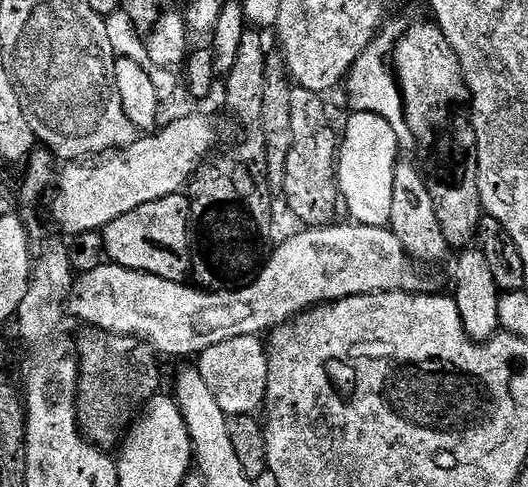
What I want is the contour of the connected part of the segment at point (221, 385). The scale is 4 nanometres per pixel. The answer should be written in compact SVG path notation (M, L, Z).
M236 336L236 340L224 340L216 348L208 348L197 355L196 365L204 384L212 392L216 404L229 416L232 414L257 415L263 409L266 400L268 382L268 364L264 342L258 336Z

